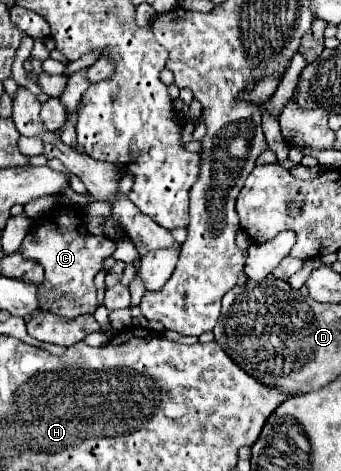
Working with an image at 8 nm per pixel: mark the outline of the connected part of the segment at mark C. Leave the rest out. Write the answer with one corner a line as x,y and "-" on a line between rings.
59,209
59,211
49,213
47,217
43,217
33,227
33,231
27,233
19,251
25,257
35,259
43,265
43,269
45,269
43,285
49,285
49,289
57,289
57,293
59,293
57,297
61,297
61,301
49,301
49,309
45,309
45,311
53,311
67,319
73,319
83,313
95,313
95,309
97,309
95,291
97,289
93,285
93,277
101,269
103,259
113,255
113,241
109,237
91,235
87,231
83,219
75,211

